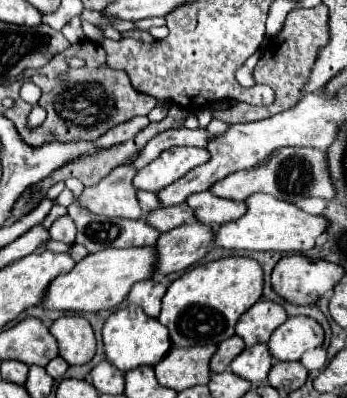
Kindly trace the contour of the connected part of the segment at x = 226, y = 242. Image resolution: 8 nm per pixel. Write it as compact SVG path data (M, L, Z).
M251 194L245 200L247 212L235 220L221 224L215 230L213 244L227 250L277 250L277 252L303 252L317 244L317 238L325 232L327 220L323 216L311 216L299 210L291 202L277 200L269 194Z

